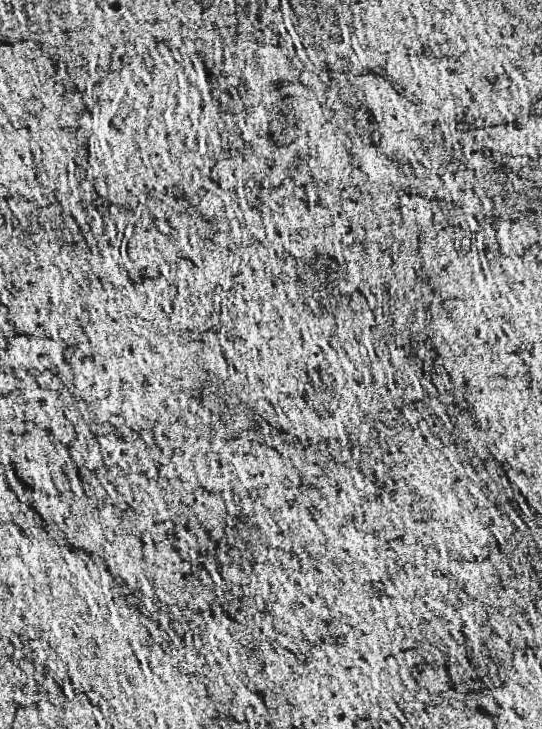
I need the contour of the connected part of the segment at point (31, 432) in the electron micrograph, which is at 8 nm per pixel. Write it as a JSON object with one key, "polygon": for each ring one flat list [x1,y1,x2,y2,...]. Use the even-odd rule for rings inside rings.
{"polygon":[[28,421,26,429,18,435,14,455,14,473,32,489,56,493,66,487,64,461,56,455,48,431,34,421]]}

